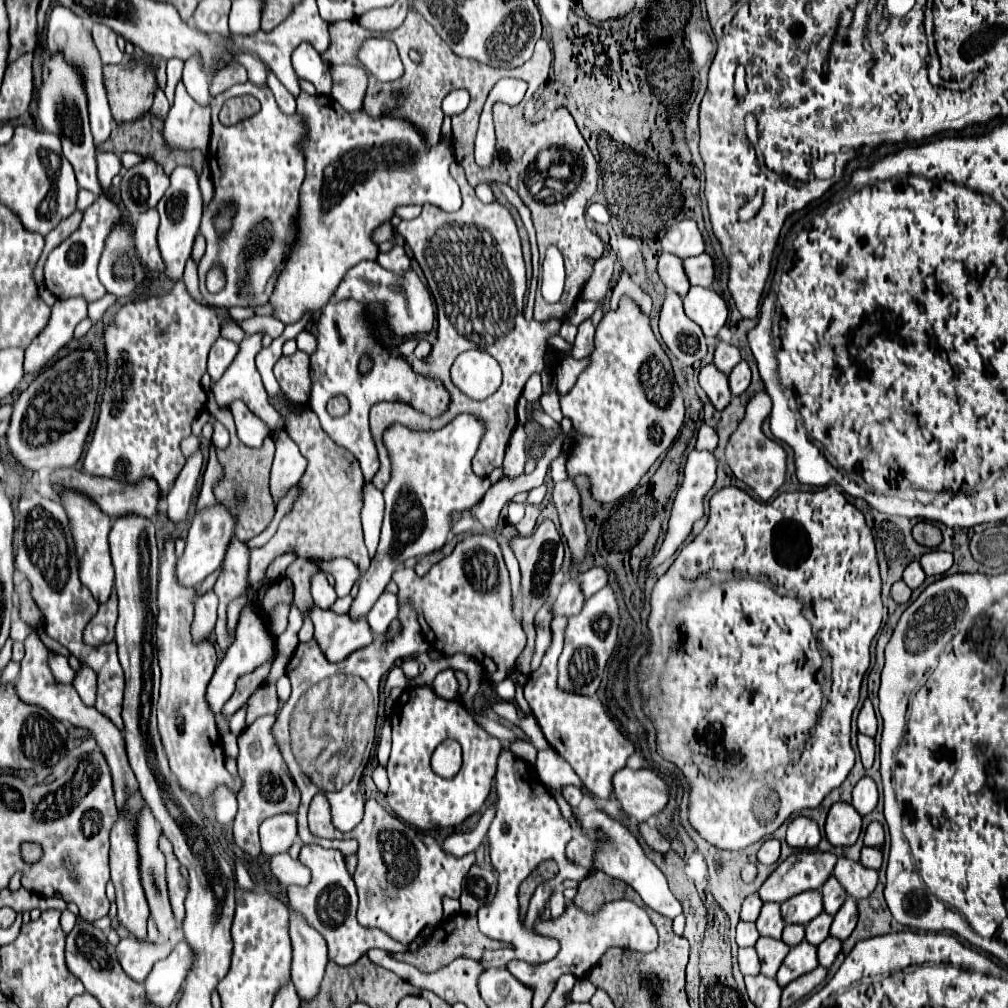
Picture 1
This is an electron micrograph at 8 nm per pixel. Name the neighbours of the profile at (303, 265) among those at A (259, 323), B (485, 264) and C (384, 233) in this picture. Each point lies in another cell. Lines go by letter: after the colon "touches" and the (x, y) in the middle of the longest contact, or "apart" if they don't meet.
A: touches (277, 319)
B: touches (459, 190)
C: touches (372, 232)

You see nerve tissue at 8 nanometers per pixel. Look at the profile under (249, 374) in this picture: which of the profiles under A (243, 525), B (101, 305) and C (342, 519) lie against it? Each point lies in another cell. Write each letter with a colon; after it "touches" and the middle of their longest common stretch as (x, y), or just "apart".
A: touches (216, 402)
B: apart
C: touches (277, 410)

